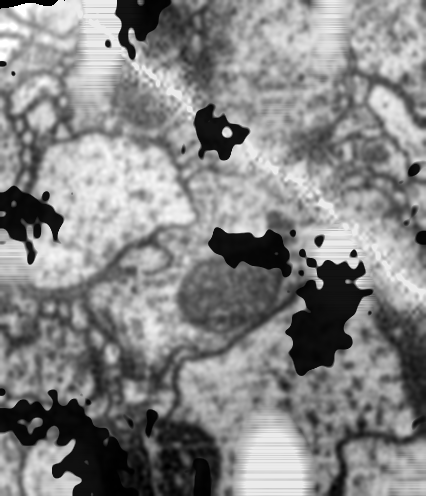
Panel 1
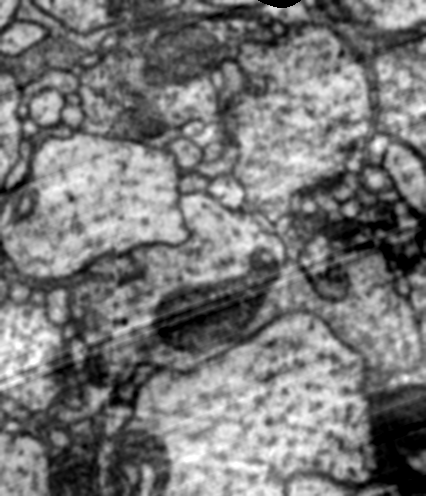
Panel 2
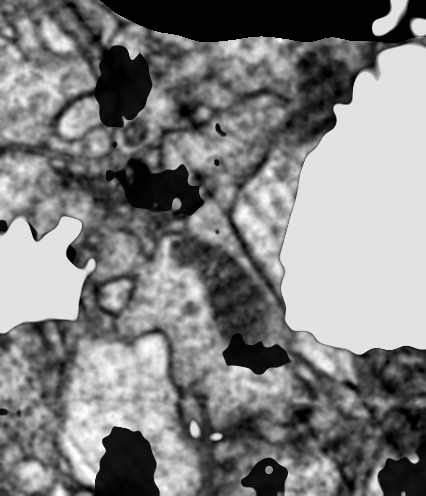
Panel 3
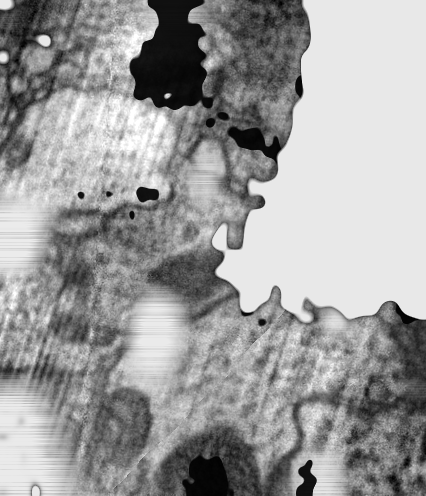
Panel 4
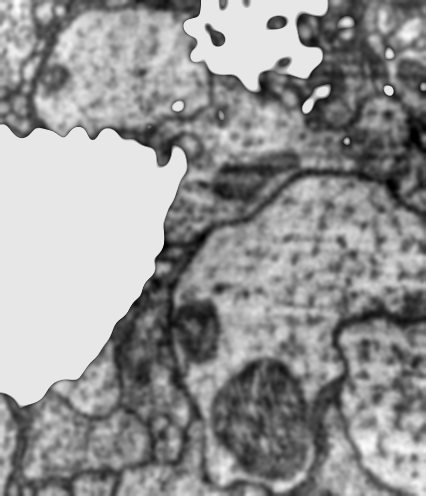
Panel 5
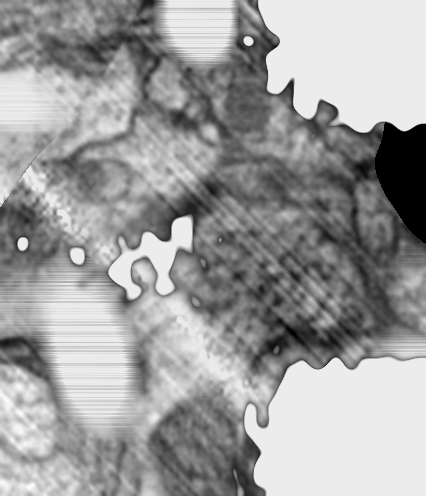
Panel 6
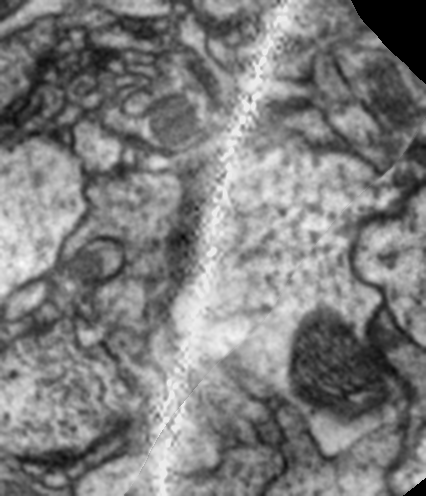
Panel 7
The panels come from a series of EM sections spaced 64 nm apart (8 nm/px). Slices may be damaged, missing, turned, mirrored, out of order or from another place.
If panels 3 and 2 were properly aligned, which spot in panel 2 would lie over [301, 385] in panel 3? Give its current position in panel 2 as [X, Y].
[127, 375]

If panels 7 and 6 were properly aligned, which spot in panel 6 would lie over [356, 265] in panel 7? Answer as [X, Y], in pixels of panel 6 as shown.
[260, 361]

